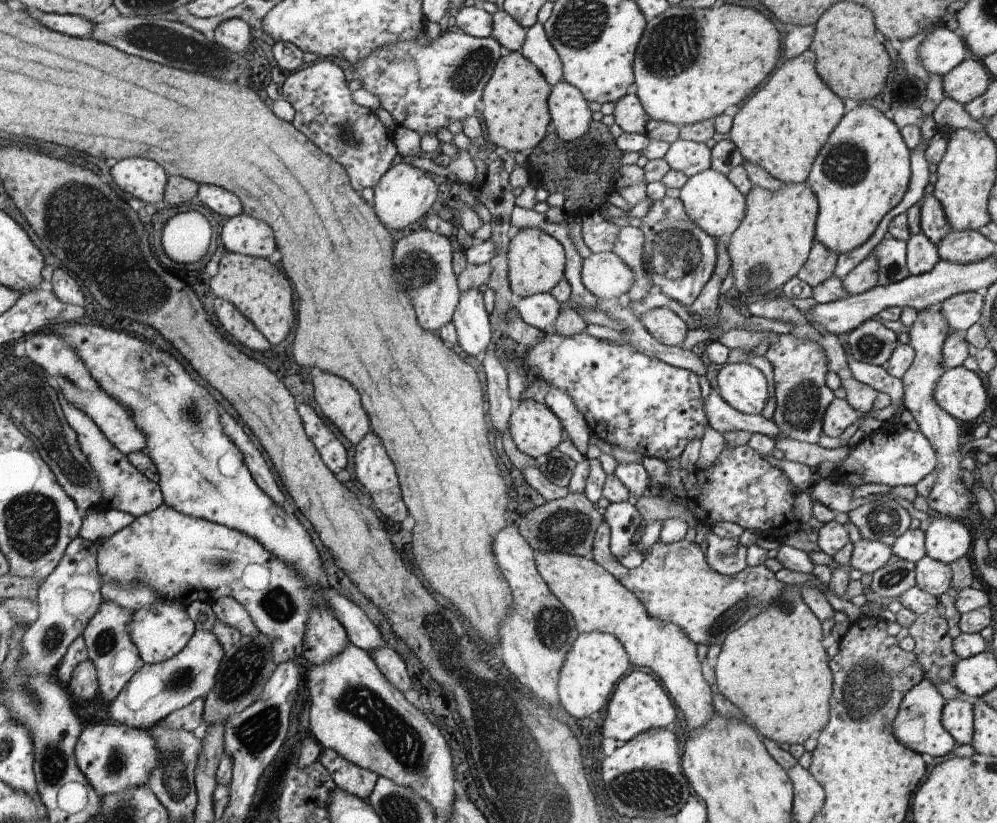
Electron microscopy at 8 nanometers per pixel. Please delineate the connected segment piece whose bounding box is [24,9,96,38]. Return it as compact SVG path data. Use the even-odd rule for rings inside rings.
M28 9L24 12L28 12L31 16L34 16L36 20L40 20L42 24L48 24L48 28L56 30L56 32L64 32L68 36L80 36L80 38L86 38L92 30L94 30L94 24L92 20L88 18L82 18L78 15L59 15L58 13L45 13L38 12L36 9Z

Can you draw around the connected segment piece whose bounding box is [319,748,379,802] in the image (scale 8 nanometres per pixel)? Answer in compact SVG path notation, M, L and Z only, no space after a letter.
M322 748L319 762L331 774L338 789L368 802L379 778L378 774L352 764L332 749Z

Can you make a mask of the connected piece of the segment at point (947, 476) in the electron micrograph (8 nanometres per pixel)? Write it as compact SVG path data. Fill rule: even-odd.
M940 305L928 306L926 310L918 312L916 320L908 329L909 344L914 348L915 356L912 366L906 370L902 378L903 404L918 424L918 431L926 436L938 456L938 480L927 498L930 513L949 516L960 521L967 518L970 522L975 523L981 515L974 494L962 482L962 472L964 472L962 460L965 456L962 456L962 451L960 451L960 446L962 446L960 444L960 426L958 426L957 420L942 410L934 400L936 384L938 384L940 376L946 372L944 358L942 358L942 347L950 331Z

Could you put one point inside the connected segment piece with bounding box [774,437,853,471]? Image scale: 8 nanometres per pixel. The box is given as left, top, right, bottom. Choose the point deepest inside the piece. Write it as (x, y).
(811, 454)

